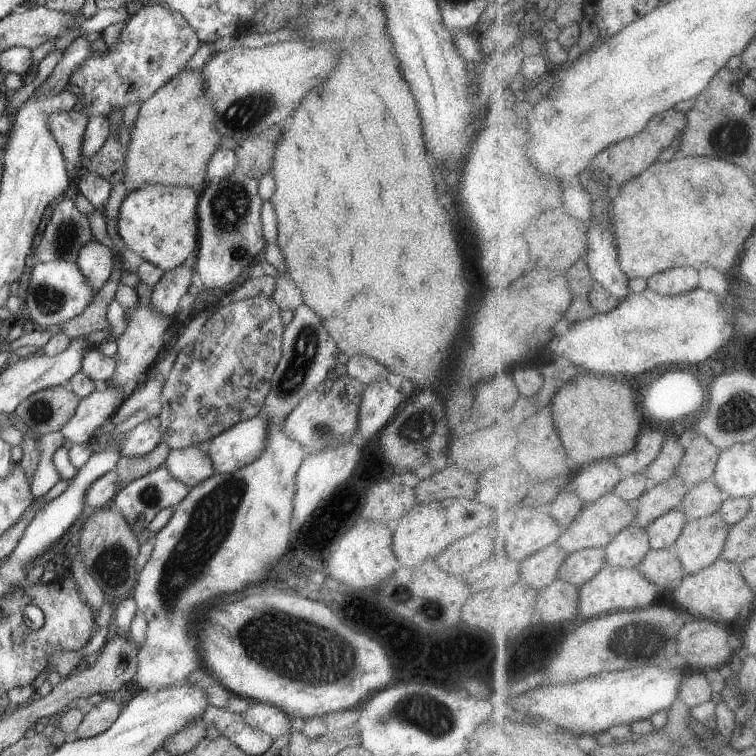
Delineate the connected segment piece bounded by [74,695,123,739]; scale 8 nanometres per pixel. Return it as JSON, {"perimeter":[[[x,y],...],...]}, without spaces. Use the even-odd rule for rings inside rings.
{"perimeter":[[[107,696],[105,700],[93,704],[84,713],[84,719],[78,726],[74,737],[77,739],[88,739],[102,734],[116,722],[116,718],[120,716],[122,710],[122,704],[120,704],[116,696]]]}

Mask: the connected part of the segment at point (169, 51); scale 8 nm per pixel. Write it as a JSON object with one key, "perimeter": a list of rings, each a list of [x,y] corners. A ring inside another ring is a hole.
{"perimeter":[[[146,4],[126,24],[118,44],[108,46],[106,52],[96,52],[70,76],[67,87],[77,93],[82,102],[81,112],[89,118],[104,116],[112,110],[124,109],[128,104],[141,104],[164,84],[185,70],[188,61],[202,46],[196,32],[182,14],[162,6]]]}

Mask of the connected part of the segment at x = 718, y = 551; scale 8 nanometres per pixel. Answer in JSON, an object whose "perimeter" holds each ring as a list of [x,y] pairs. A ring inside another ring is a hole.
{"perimeter":[[[720,512],[710,516],[710,518],[698,520],[698,522],[688,522],[688,530],[684,530],[684,534],[680,536],[680,540],[676,542],[674,547],[684,564],[686,575],[700,573],[702,570],[712,566],[712,564],[719,562],[726,551],[730,530],[728,522],[722,518]]]}

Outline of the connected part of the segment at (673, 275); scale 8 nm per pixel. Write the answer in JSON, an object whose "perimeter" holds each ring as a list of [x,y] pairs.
{"perimeter":[[[677,267],[649,279],[649,289],[665,296],[687,294],[701,287],[701,275],[693,267]]]}

